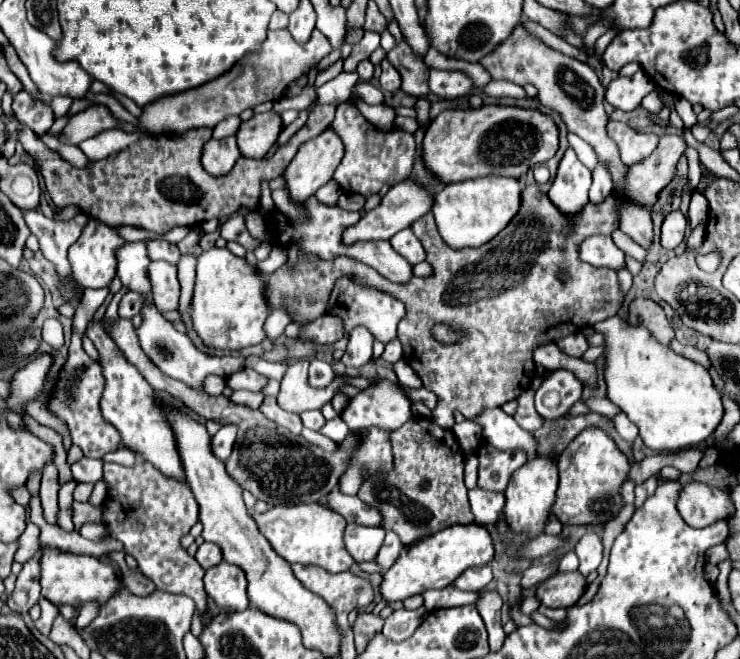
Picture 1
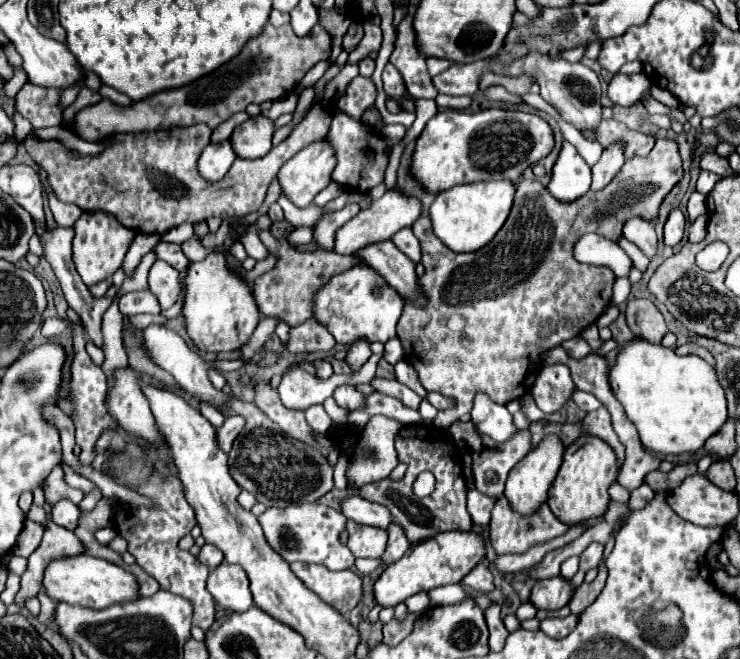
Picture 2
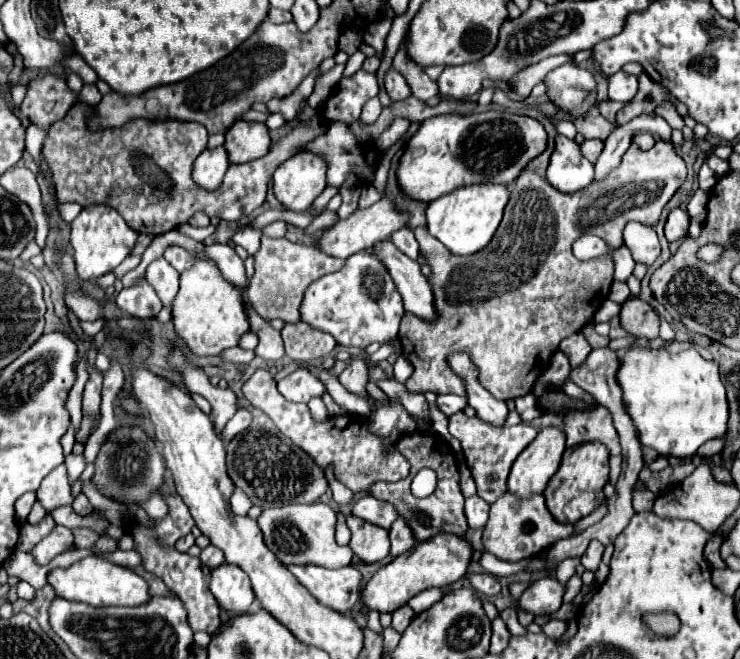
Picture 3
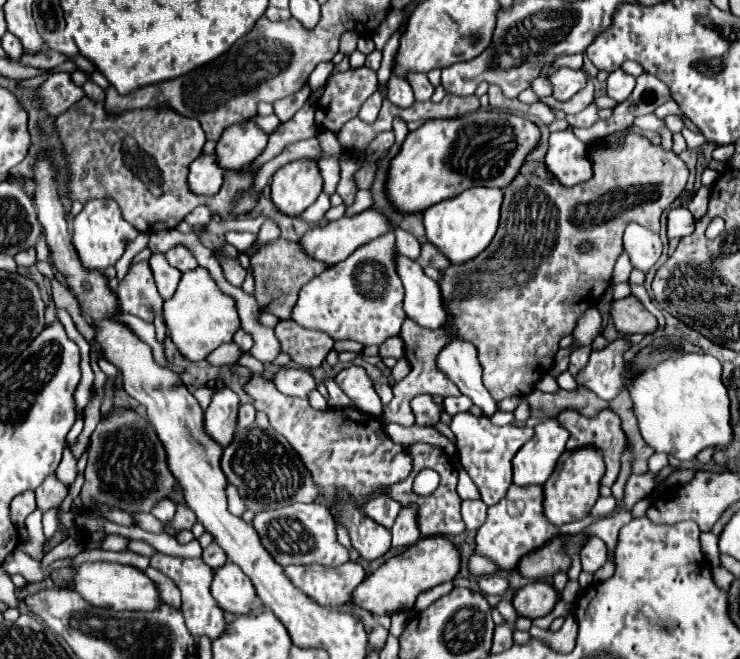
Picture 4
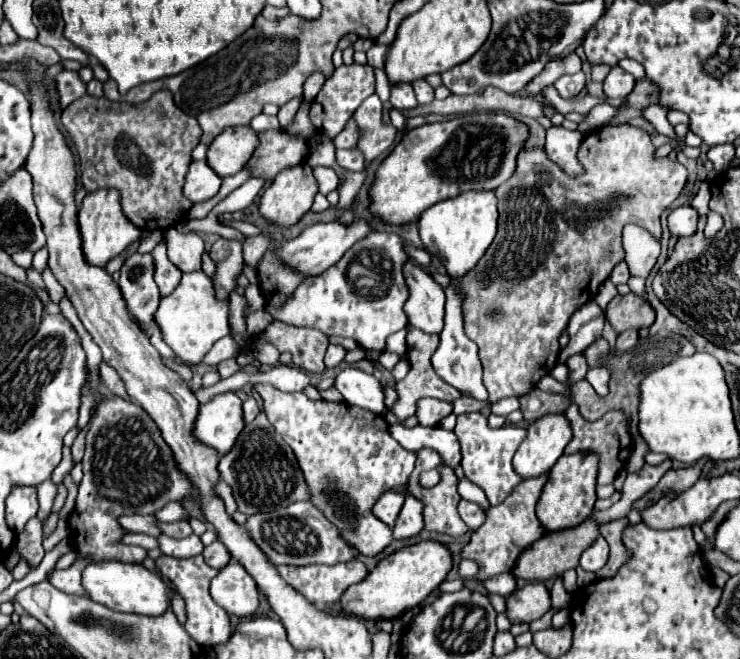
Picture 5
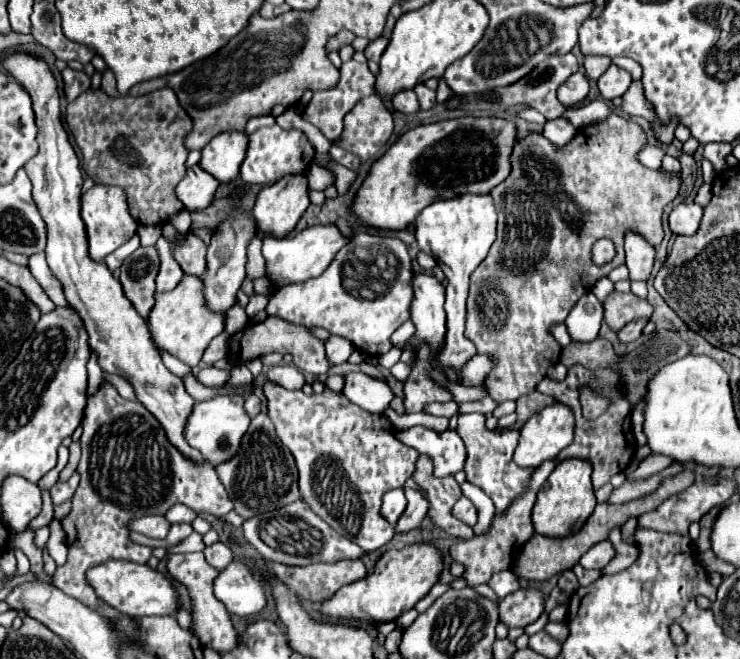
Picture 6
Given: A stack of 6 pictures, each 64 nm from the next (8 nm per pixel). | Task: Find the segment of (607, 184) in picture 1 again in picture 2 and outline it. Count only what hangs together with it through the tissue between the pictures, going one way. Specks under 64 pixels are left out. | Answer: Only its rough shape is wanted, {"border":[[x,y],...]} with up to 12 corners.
{"border":[[624,140],[604,148],[592,166],[592,190],[604,188],[624,164]]}

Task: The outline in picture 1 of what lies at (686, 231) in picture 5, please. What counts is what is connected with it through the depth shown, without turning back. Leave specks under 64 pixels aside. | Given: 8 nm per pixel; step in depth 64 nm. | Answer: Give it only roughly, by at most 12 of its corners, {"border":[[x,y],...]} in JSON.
{"border":[[680,210],[666,214],[662,246],[678,248],[686,234]]}

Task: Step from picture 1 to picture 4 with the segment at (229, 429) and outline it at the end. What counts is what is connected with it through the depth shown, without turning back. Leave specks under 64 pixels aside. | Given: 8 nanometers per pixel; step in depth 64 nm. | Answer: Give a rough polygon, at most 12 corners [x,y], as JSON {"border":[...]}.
{"border":[[252,402],[240,406],[238,428],[250,426],[256,416]]}

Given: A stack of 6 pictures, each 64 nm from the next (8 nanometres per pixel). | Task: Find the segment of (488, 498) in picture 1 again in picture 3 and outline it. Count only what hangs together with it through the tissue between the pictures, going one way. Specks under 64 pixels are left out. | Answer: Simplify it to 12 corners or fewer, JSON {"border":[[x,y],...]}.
{"border":[[480,496],[466,498],[468,528],[484,528],[490,506]]}

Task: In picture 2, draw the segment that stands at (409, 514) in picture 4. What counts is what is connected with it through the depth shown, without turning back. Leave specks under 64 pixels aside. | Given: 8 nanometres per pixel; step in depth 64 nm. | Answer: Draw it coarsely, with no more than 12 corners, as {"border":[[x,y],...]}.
{"border":[[400,524],[388,526],[384,562],[396,562],[412,542]]}

